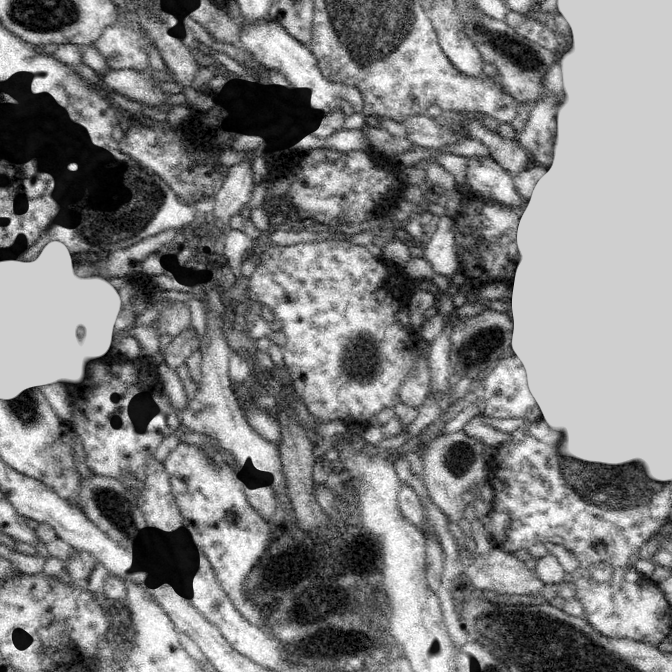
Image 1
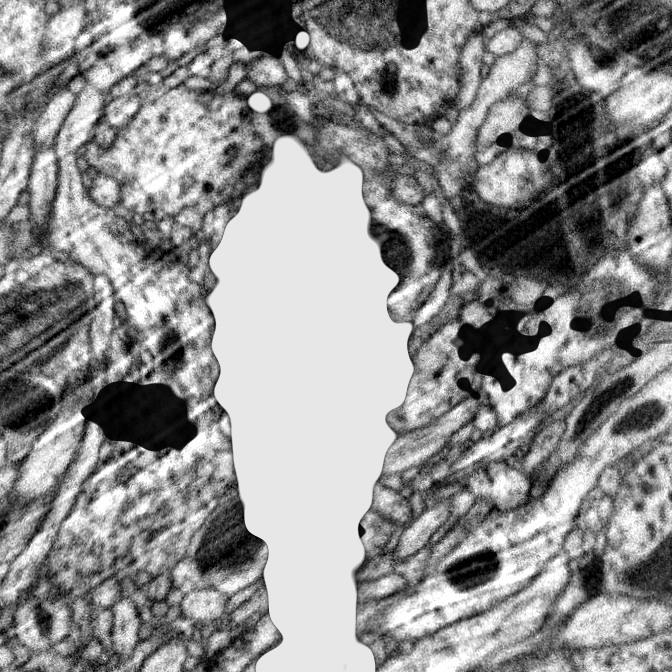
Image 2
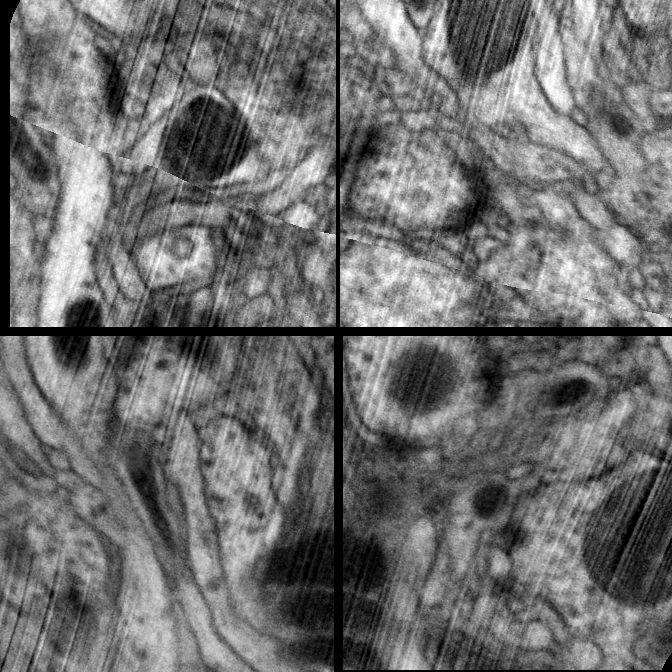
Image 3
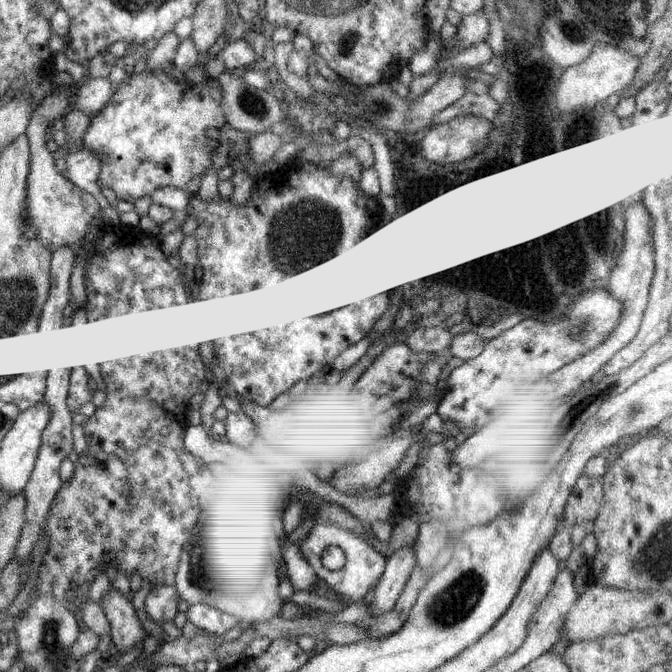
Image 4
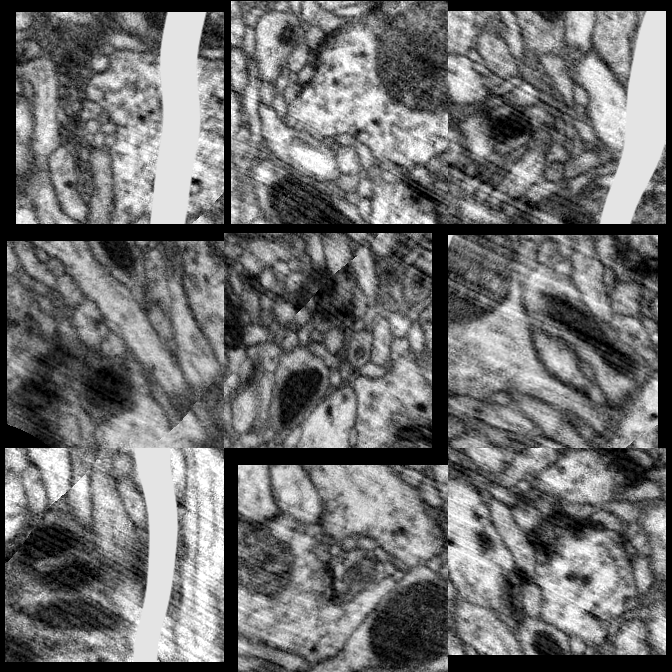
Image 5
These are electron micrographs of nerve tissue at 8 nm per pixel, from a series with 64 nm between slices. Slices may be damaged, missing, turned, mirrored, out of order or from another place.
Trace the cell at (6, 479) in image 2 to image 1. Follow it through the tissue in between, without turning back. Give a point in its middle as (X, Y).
(253, 1)

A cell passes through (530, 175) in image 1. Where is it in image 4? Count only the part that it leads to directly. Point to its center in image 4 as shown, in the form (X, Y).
(93, 96)

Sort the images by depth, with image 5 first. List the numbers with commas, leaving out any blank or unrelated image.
5, 1, 3, 4, 2

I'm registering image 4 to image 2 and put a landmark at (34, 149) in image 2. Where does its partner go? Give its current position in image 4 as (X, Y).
(8, 130)

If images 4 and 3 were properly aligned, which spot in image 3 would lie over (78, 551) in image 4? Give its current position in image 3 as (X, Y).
(280, 11)

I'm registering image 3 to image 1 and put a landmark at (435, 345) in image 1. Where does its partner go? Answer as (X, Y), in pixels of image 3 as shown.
(507, 381)

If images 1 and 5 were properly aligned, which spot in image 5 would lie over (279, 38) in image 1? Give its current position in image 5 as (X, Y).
(594, 60)

